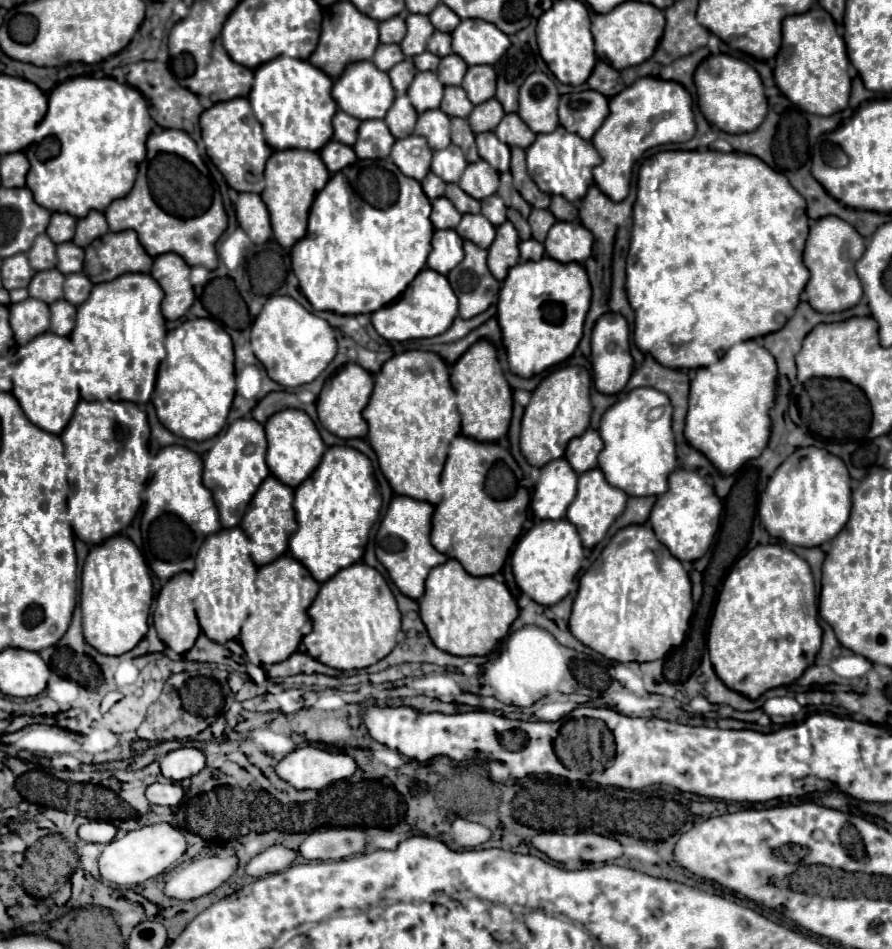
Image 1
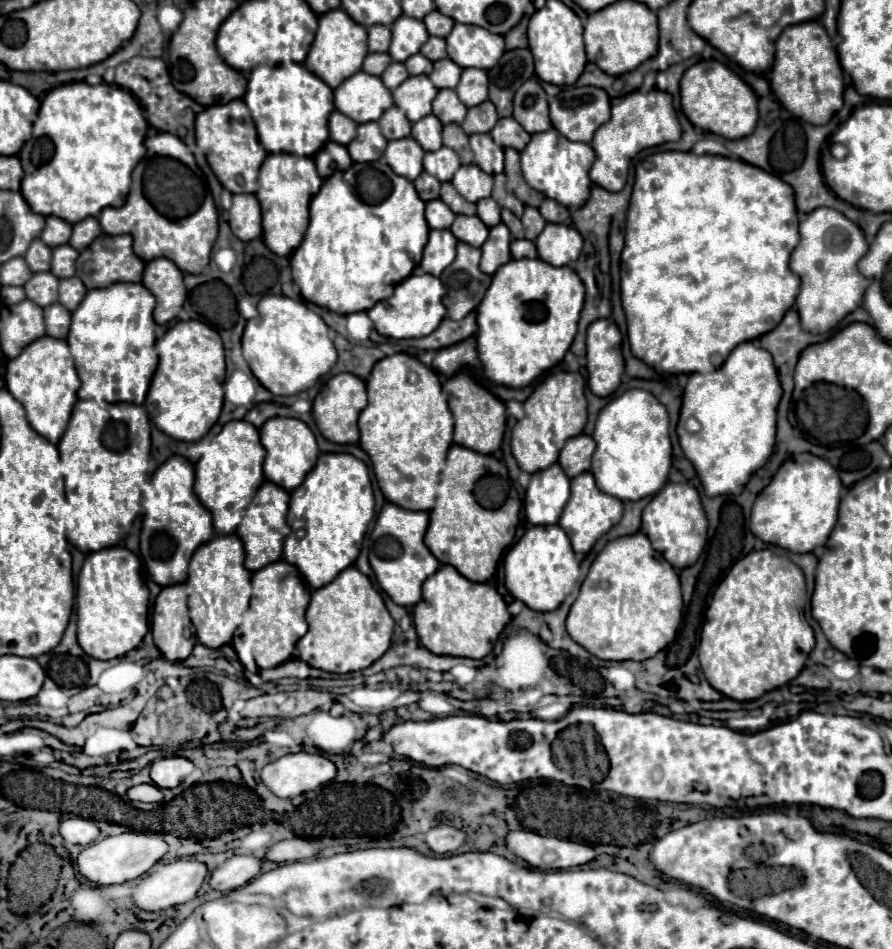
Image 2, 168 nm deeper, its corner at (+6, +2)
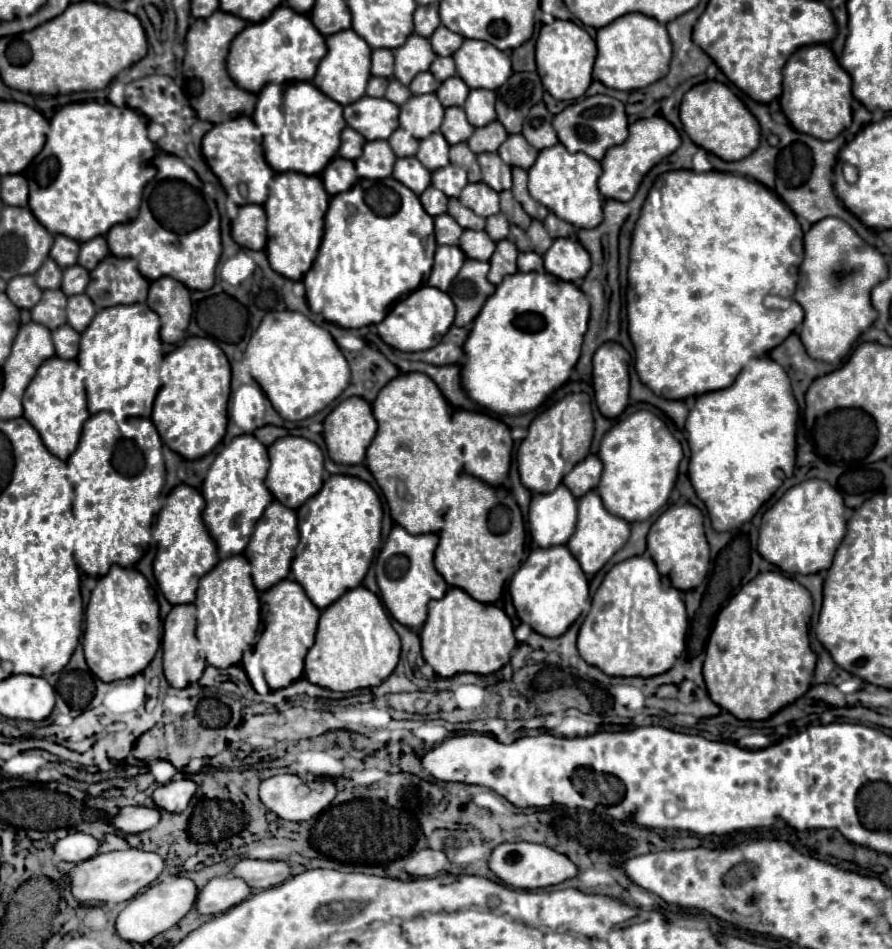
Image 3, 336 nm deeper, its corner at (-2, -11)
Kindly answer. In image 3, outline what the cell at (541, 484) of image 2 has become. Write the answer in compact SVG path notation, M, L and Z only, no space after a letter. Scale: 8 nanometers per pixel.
M558 485L552 493L532 497L528 513L528 529L538 547L566 545L576 529L576 499L566 485Z

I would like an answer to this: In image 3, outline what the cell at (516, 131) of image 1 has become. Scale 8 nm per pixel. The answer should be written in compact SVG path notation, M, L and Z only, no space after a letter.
M510 135L500 146L498 154L506 164L520 169L530 169L538 157L538 151L532 149L522 135Z

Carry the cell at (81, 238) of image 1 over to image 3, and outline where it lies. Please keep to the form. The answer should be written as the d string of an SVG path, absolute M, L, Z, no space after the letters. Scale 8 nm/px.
M94 237L92 241L86 241L80 245L80 257L78 263L84 265L84 269L92 271L104 257L108 255L108 243L104 237Z

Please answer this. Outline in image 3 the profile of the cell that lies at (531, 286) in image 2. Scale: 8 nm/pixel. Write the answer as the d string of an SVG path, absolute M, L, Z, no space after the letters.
M514 273L504 277L494 295L488 297L472 323L464 341L466 361L460 365L460 381L464 393L480 407L498 415L522 415L538 409L556 389L571 378L580 357L584 333L588 327L590 305L584 293L568 281L560 281L550 273Z

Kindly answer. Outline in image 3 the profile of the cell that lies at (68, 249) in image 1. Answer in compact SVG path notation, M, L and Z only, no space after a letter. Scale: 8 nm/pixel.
M72 265L72 267L64 269L62 291L64 291L64 295L80 295L80 293L84 293L88 281L90 281L88 271L80 265Z

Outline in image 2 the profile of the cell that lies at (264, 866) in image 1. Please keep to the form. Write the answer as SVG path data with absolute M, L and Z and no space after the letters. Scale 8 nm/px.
M232 856L210 874L210 886L220 892L236 890L260 874L262 862L256 856Z

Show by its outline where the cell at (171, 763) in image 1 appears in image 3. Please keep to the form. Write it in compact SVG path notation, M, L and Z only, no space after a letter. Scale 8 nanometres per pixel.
M182 779L156 787L152 799L158 809L164 809L168 813L182 813L188 807L190 799L194 797L194 791L196 791L196 783L190 779Z

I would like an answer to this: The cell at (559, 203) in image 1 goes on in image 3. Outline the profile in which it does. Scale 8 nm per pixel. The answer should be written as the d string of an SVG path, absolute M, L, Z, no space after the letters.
M548 213L548 217L544 219L544 227L548 229L548 233L550 233L552 239L558 239L558 237L572 237L572 235L574 235L574 227L568 225L566 221L562 221L560 217L556 217L554 213Z

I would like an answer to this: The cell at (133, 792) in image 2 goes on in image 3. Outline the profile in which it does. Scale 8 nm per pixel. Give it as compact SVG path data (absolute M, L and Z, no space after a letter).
M122 807L112 819L112 825L122 833L142 833L158 825L160 811L156 807Z

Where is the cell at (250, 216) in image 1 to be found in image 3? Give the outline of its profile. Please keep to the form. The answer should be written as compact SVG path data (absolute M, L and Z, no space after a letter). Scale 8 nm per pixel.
M242 205L238 217L232 221L232 237L240 247L260 251L266 247L266 217L262 205Z

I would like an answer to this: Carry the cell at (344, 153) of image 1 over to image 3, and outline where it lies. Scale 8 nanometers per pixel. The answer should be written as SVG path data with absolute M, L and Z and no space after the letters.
M342 157L332 159L332 163L322 173L324 187L328 189L328 195L336 195L342 191L348 191L358 181L358 173L352 161L344 161Z

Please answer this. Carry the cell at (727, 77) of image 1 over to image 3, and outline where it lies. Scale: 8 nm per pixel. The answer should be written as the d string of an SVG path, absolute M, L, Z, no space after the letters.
M704 81L694 85L682 99L680 121L686 135L708 153L724 161L740 161L748 157L760 143L760 125L744 103L718 81Z

